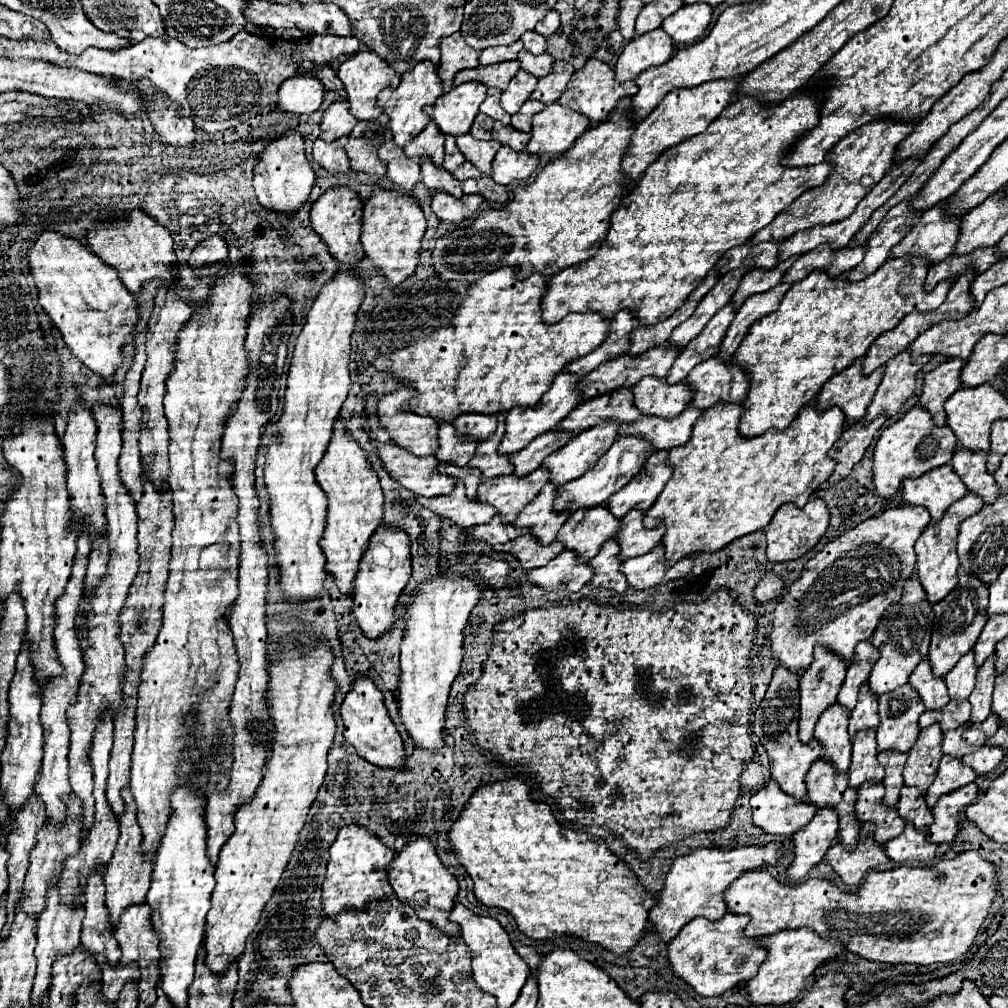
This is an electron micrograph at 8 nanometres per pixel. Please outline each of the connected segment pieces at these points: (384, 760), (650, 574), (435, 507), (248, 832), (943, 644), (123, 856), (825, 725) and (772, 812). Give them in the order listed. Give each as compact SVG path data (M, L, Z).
M357 675L351 683L349 693L341 703L341 719L345 725L345 739L357 749L357 753L377 767L403 767L405 765L405 751L403 741L393 725L387 709L383 705L383 693L375 687L375 683L367 675Z
M659 543L649 553L627 559L621 563L621 571L627 577L629 585L635 589L649 589L659 583L667 583L671 579L679 579L679 575L687 575L693 567L693 555L685 555L673 567L665 565L665 545Z
M459 483L457 489L449 495L441 497L417 497L417 501L441 517L451 519L459 527L475 527L481 523L489 523L497 509L489 503L481 503L477 499L469 499L465 495L465 485Z
M317 643L309 651L285 651L285 659L269 667L267 703L275 725L275 743L267 761L267 773L255 797L245 807L239 807L235 813L235 833L219 851L219 863L215 867L217 885L205 921L205 965L215 975L223 975L245 953L247 937L259 923L263 907L273 897L275 885L305 825L309 807L323 783L327 753L335 737L331 701L337 683L329 677L331 663L329 645Z
M959 571L959 585L937 605L933 605L935 611L935 625L929 645L929 663L933 667L933 675L945 677L951 667L973 649L975 641L979 639L979 633L983 631L987 623L985 607L987 607L987 585L981 583L977 577L965 575L965 571Z
M125 787L125 791L121 791L123 799L125 799L125 815L121 815L119 819L119 825L121 825L121 835L119 835L119 841L117 841L117 851L113 855L113 859L109 861L109 867L103 875L105 879L105 887L107 887L107 893L105 893L105 905L107 905L107 911L109 911L109 921L113 925L113 929L117 929L117 923L121 919L121 913L131 907L131 905L139 905L139 903L145 903L145 895L149 891L149 883L151 883L151 867L153 867L153 853L141 853L139 845L141 845L141 827L137 823L137 807L133 803L133 797L131 797L131 791L129 787Z
M835 703L821 713L815 725L815 739L823 745L823 759L831 763L837 773L847 773L851 765L851 739L847 723L849 711Z
M773 781L751 797L751 809L755 825L765 833L783 833L785 837L803 829L817 811L809 801L797 803L797 799L789 799L789 795L785 795Z

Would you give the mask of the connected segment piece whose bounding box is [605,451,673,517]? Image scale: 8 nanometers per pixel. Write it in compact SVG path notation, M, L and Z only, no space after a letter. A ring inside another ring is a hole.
M655 451L647 459L645 467L621 491L613 493L605 501L609 511L613 511L613 515L617 517L625 517L625 513L633 507L647 511L673 473L673 467L667 463L667 457L669 451Z

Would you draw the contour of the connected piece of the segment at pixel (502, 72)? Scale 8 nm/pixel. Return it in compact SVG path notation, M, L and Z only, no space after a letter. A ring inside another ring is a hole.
M501 61L495 65L479 65L475 69L463 69L455 75L453 79L453 87L465 83L465 81L477 81L483 83L485 87L497 87L501 91L505 91L509 79L519 71L519 63L517 61Z

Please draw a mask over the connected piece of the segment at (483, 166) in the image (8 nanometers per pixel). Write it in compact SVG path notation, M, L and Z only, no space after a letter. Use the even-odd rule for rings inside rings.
M469 133L457 137L457 147L467 161L471 161L483 175L491 175L491 161L501 147L497 141L477 141Z

